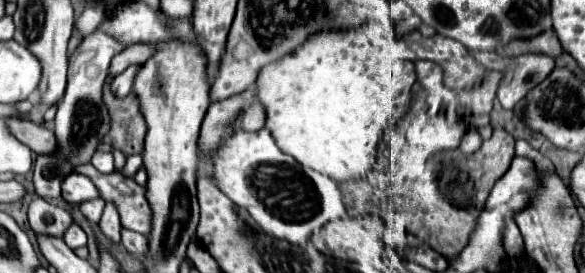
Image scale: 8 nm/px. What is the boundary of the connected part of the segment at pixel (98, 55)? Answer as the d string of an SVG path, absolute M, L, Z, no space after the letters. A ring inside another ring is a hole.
M95 29L93 33L85 35L79 43L79 47L69 55L69 81L63 101L57 107L55 117L55 137L57 137L57 149L47 155L37 155L35 169L33 169L33 183L37 195L61 195L61 183L65 177L75 173L75 167L79 163L87 165L91 163L91 157L103 143L101 139L109 135L111 129L111 115L103 101L103 83L109 75L109 63L111 59L125 51L125 45L119 43L115 37L107 35L103 29Z

